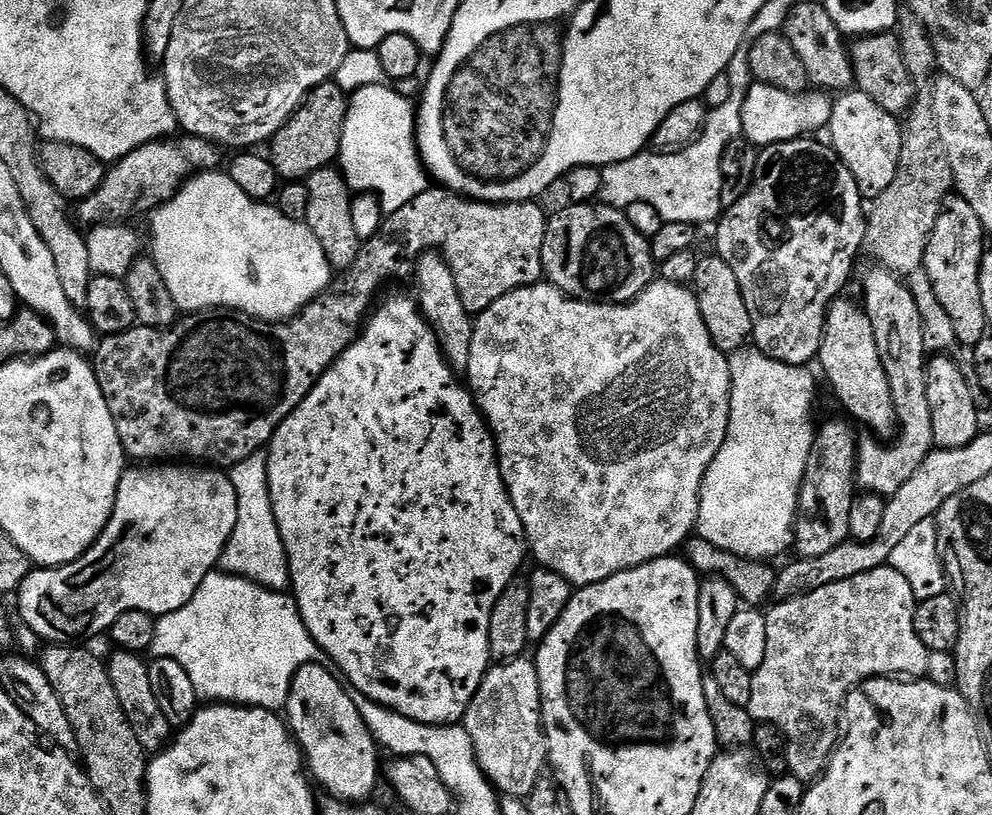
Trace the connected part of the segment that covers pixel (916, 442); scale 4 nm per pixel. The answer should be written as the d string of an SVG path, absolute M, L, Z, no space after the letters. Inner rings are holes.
M876 266L880 268L872 268L864 276L864 300L865 305L868 304L880 304L880 309L874 312L874 323L876 325L876 331L878 333L878 339L880 342L880 357L882 358L882 366L886 370L888 375L888 381L890 382L890 390L892 391L892 397L894 398L894 404L896 406L896 418L898 421L898 431L891 442L881 442L876 438L868 438L872 440L861 439L858 444L858 463L856 466L856 479L855 483L859 485L864 492L872 492L875 496L882 496L885 498L891 498L894 494L898 494L898 490L902 490L902 486L906 486L906 482L910 482L910 478L914 478L914 470L918 470L918 466L922 466L922 462L934 451L934 418L930 418L930 401L926 398L926 378L928 377L928 370L926 367L926 355L924 356L924 316L920 313L920 304L916 301L916 296L899 280L898 277L892 273L893 269L888 266Z

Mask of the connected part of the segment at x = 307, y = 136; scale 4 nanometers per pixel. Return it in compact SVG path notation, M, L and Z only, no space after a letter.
M334 82L319 84L312 89L296 113L279 128L270 141L270 159L281 181L304 182L310 174L314 174L314 170L322 170L337 163L349 97L349 93L343 92Z

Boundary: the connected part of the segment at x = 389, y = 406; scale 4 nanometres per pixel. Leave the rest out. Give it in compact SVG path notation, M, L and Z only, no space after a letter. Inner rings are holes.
M392 296L389 300L383 300L381 299L375 305L374 315L365 323L359 338L330 365L327 374L312 387L310 394L285 418L282 426L278 426L278 430L272 435L272 443L266 449L268 458L268 485L272 491L274 518L278 522L278 530L282 534L282 542L288 555L290 592L295 599L298 610L302 614L302 622L306 626L306 630L310 630L310 634L314 638L316 645L320 647L321 653L333 660L331 663L339 669L343 679L359 695L369 696L376 704L381 704L384 708L394 710L414 722L422 722L423 724L460 724L463 721L466 710L470 706L470 702L474 698L474 694L478 690L478 686L482 682L482 678L487 674L490 667L490 614L494 610L494 602L498 598L498 594L502 594L504 588L512 580L517 579L519 572L516 571L519 570L524 556L526 560L524 527L518 518L518 510L514 510L514 502L506 490L504 479L500 473L500 462L496 459L496 439L492 437L492 431L488 429L488 423L484 420L483 414L480 413L480 407L476 405L475 395L465 387L461 377L457 375L452 365L444 359L444 351L440 348L436 331L424 319L419 303L413 297L411 300L408 296Z

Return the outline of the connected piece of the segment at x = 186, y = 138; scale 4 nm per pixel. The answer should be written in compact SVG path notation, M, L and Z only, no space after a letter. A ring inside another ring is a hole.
M180 134L175 138L138 146L105 171L102 186L98 186L94 194L75 205L75 215L81 225L95 226L105 222L128 222L131 216L140 216L143 212L151 214L167 200L171 200L193 174L215 169L220 160L216 152L219 152L217 145L211 140L203 140L191 134Z

